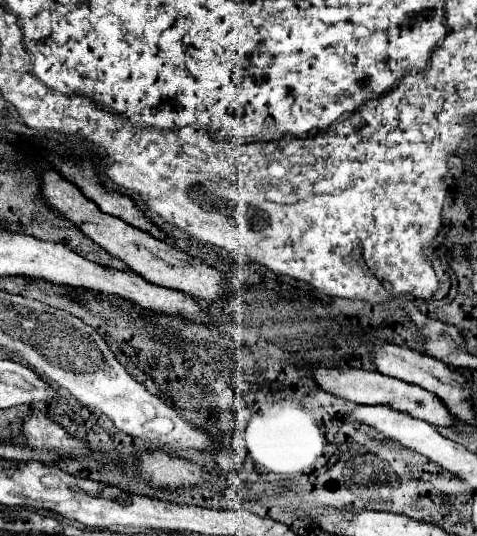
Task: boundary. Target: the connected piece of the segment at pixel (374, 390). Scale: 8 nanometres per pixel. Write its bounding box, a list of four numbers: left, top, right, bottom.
[311,367,455,427]

